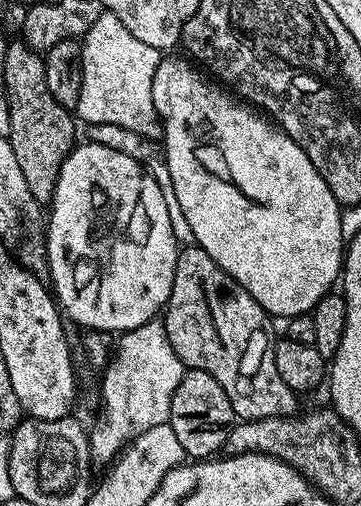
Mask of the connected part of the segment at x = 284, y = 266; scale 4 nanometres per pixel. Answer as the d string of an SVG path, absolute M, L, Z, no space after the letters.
M174 56L163 57L156 68L152 100L164 138L166 134L164 157L170 186L184 212L184 220L188 220L188 228L192 228L194 242L275 319L289 320L298 314L311 313L315 304L335 289L342 272L343 207L332 196L332 188L324 184L324 176L308 160L304 148L289 138L281 126L257 109L235 100L213 81L205 82L194 71L195 63L189 57L170 57Z

